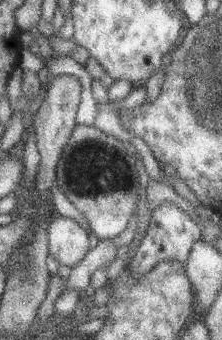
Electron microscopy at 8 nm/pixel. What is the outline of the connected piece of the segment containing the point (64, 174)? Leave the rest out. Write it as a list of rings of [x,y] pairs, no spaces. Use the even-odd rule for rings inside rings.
[[[76,125],[61,151],[56,167],[57,183],[99,240],[112,239],[125,232],[138,210],[137,195],[144,193],[144,189],[139,184],[136,157],[133,156],[128,154],[127,145],[114,136],[85,125]]]

